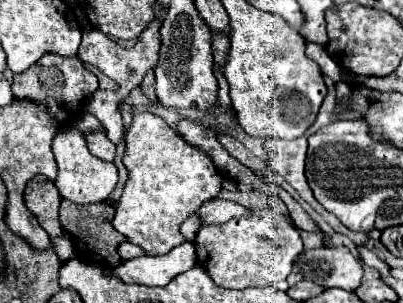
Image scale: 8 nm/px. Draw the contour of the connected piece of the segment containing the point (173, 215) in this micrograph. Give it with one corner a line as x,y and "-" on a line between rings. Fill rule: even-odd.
134,112
132,126
126,132
126,152
124,152
122,162
128,170
128,182
124,186
120,200
118,200
112,226
118,228
118,232
128,242
140,246
148,256
168,254
174,246
182,244
184,240
180,234
180,224
186,220
186,214
190,216
192,212
196,212
196,208
200,204
216,198
222,188
220,186
222,174
216,170
212,158
208,154
204,154
200,148
190,146
160,116
150,114
150,112

